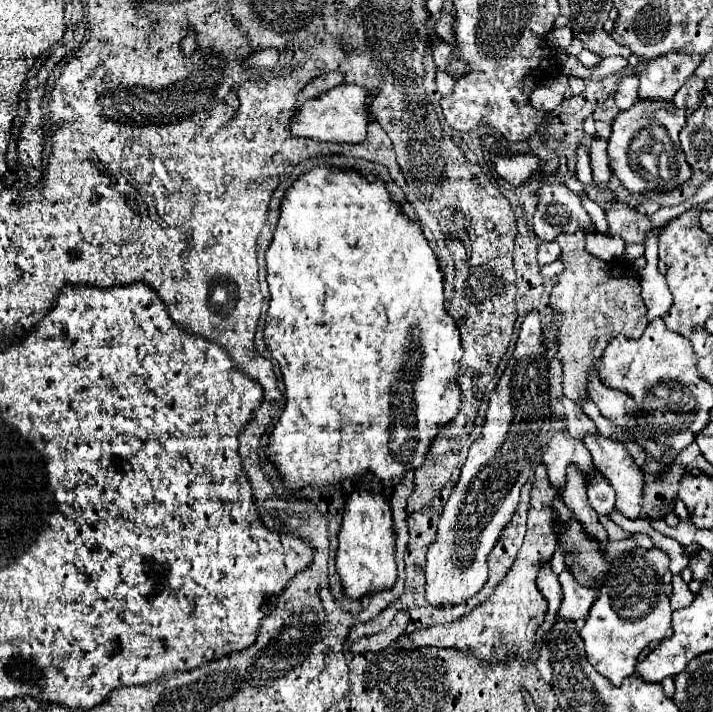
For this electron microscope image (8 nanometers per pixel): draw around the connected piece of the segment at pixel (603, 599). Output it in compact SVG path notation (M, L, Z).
M638 547L618 557L598 591L598 599L594 601L584 627L580 629L588 661L598 673L608 677L612 685L620 685L622 679L634 673L636 659L650 641L662 641L672 635L672 607L662 583L668 563L668 555L656 547Z

